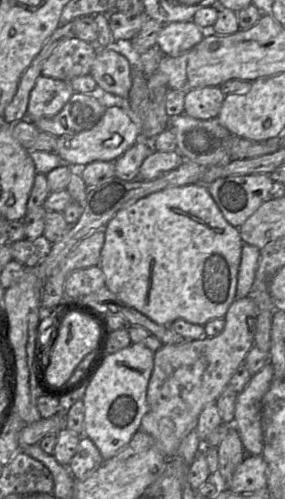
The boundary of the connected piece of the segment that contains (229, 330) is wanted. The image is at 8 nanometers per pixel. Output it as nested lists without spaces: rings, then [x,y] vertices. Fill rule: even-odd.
[[[249,296],[235,299],[225,314],[225,326],[217,336],[204,336],[181,344],[163,344],[154,352],[154,368],[147,388],[148,411],[141,420],[140,430],[154,438],[157,447],[166,458],[176,455],[182,440],[192,430],[196,430],[198,416],[202,409],[210,403],[216,403],[236,369],[244,363],[247,353],[254,346],[257,316],[257,307]]]

